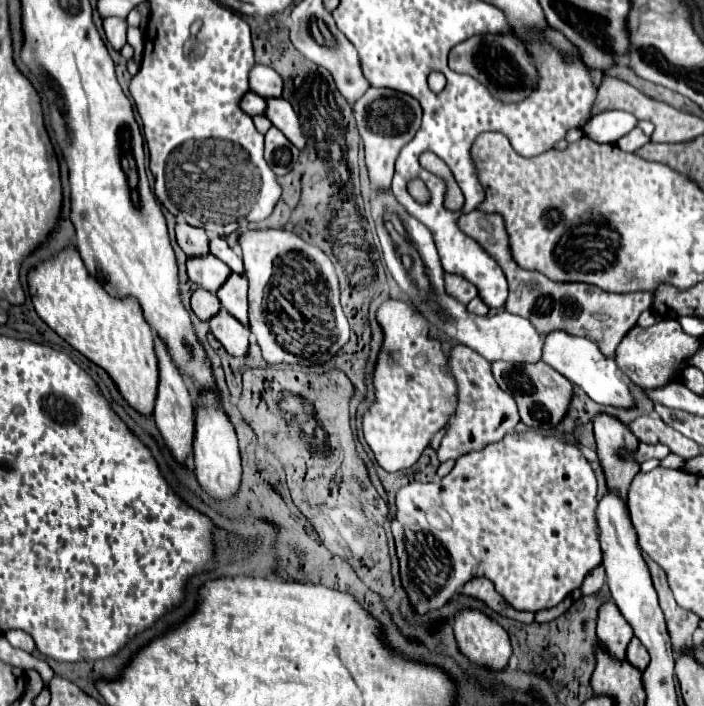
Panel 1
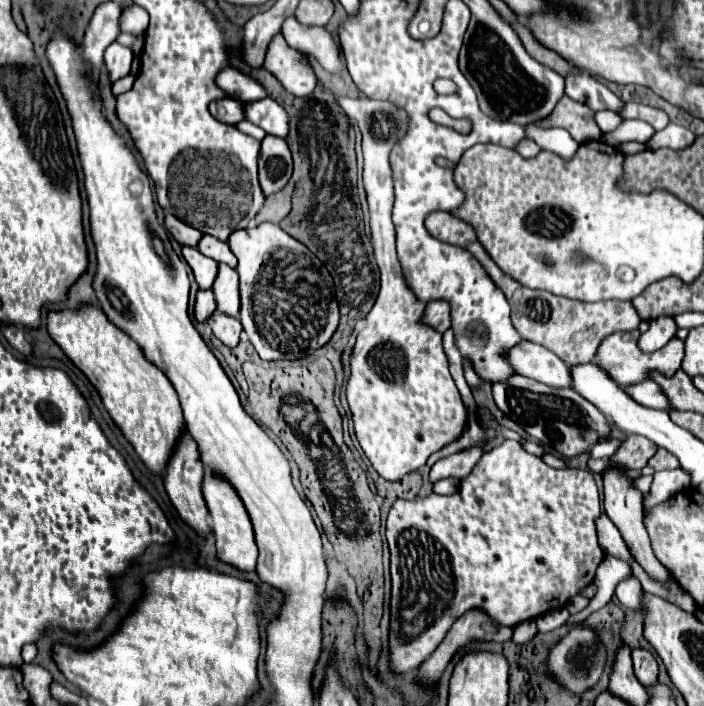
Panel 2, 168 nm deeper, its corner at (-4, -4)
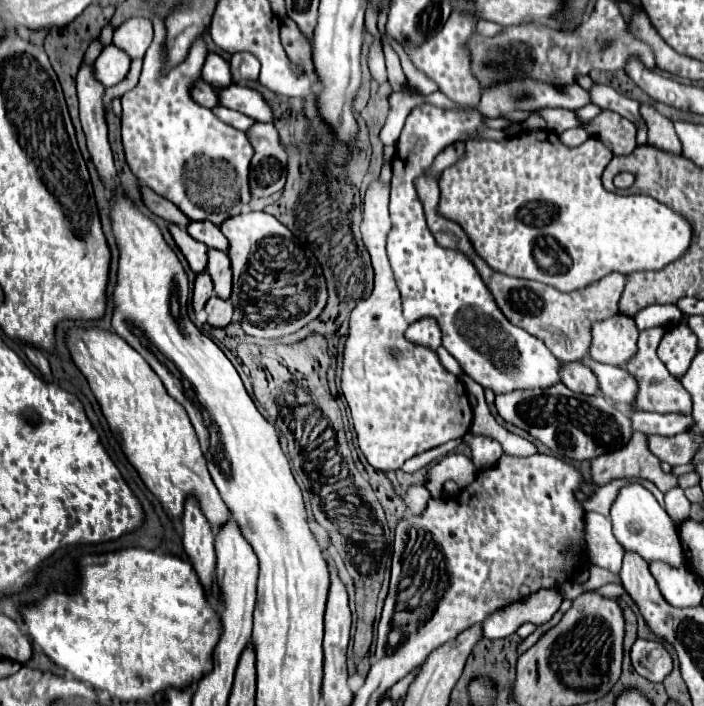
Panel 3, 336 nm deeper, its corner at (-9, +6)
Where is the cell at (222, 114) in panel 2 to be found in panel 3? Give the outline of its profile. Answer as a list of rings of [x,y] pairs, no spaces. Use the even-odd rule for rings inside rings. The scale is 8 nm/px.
[[[196,82],[196,86],[194,86],[194,100],[196,100],[200,106],[206,106],[206,108],[216,108],[216,106],[220,106],[218,92],[216,92],[208,82]]]

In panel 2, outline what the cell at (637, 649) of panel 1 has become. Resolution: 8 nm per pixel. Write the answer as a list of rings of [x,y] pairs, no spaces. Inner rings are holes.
[[[631,650],[631,658],[633,658],[633,670],[637,680],[647,688],[649,684],[657,682],[659,676],[659,664],[655,660],[655,656],[649,650]]]

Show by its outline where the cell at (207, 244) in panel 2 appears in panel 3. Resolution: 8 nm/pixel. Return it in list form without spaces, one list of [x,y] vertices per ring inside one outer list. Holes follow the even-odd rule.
[[[192,222],[188,226],[188,234],[192,238],[196,238],[198,242],[204,242],[208,248],[218,248],[222,252],[228,252],[228,248],[230,248],[228,238],[212,222]]]

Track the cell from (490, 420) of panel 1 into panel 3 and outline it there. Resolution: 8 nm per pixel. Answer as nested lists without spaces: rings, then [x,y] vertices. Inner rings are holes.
[[[452,454],[444,456],[440,462],[432,464],[426,472],[426,488],[434,498],[442,494],[442,486],[446,480],[454,480],[460,488],[468,486],[474,482],[478,468],[474,466],[472,458],[462,456],[462,454]]]

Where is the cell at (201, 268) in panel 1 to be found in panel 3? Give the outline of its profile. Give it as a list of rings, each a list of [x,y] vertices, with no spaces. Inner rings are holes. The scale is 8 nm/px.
[[[170,224],[170,232],[178,244],[178,248],[182,250],[182,254],[186,256],[190,268],[198,274],[198,272],[204,272],[206,270],[206,264],[208,264],[208,246],[194,240],[186,230]]]

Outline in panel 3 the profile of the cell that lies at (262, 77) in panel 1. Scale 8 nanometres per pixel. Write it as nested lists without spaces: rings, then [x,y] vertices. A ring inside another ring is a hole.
[[[214,52],[208,54],[208,58],[206,58],[206,66],[202,70],[202,80],[210,82],[216,90],[224,90],[234,84],[230,64],[220,54],[214,54]]]

